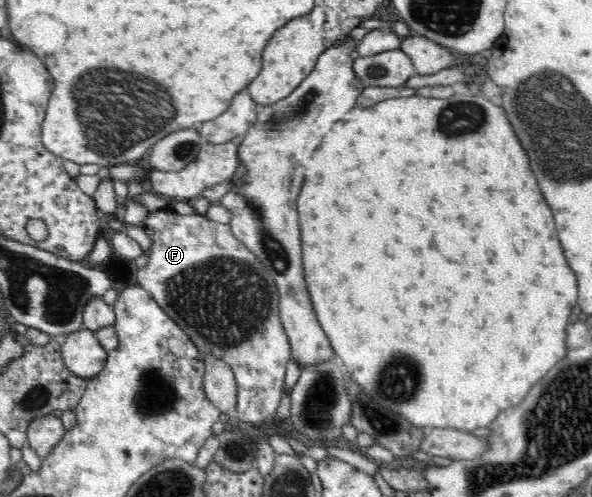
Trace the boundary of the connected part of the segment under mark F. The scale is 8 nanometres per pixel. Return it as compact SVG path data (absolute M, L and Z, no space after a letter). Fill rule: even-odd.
M157 210L150 212L145 220L138 225L145 230L145 235L151 240L149 248L145 248L148 263L137 271L138 284L143 287L153 297L158 305L187 333L187 336L194 342L194 345L200 352L206 352L226 364L232 369L237 383L237 408L235 408L236 422L253 422L260 424L273 418L277 412L281 398L283 398L283 382L285 382L286 366L291 360L291 343L289 337L283 328L283 323L279 318L279 291L275 286L275 281L268 271L268 265L262 263L257 255L253 254L247 246L243 245L239 239L234 236L231 228L227 224L211 222L206 215L181 215L174 210Z

